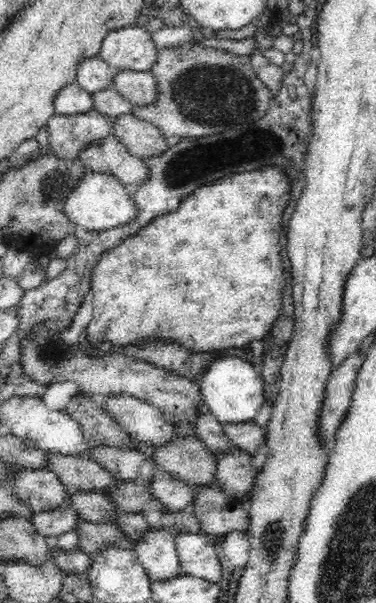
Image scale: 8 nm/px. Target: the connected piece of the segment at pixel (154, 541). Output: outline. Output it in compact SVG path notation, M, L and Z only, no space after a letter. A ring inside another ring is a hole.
M150 527L134 542L133 551L152 582L180 576L175 538L168 527Z

